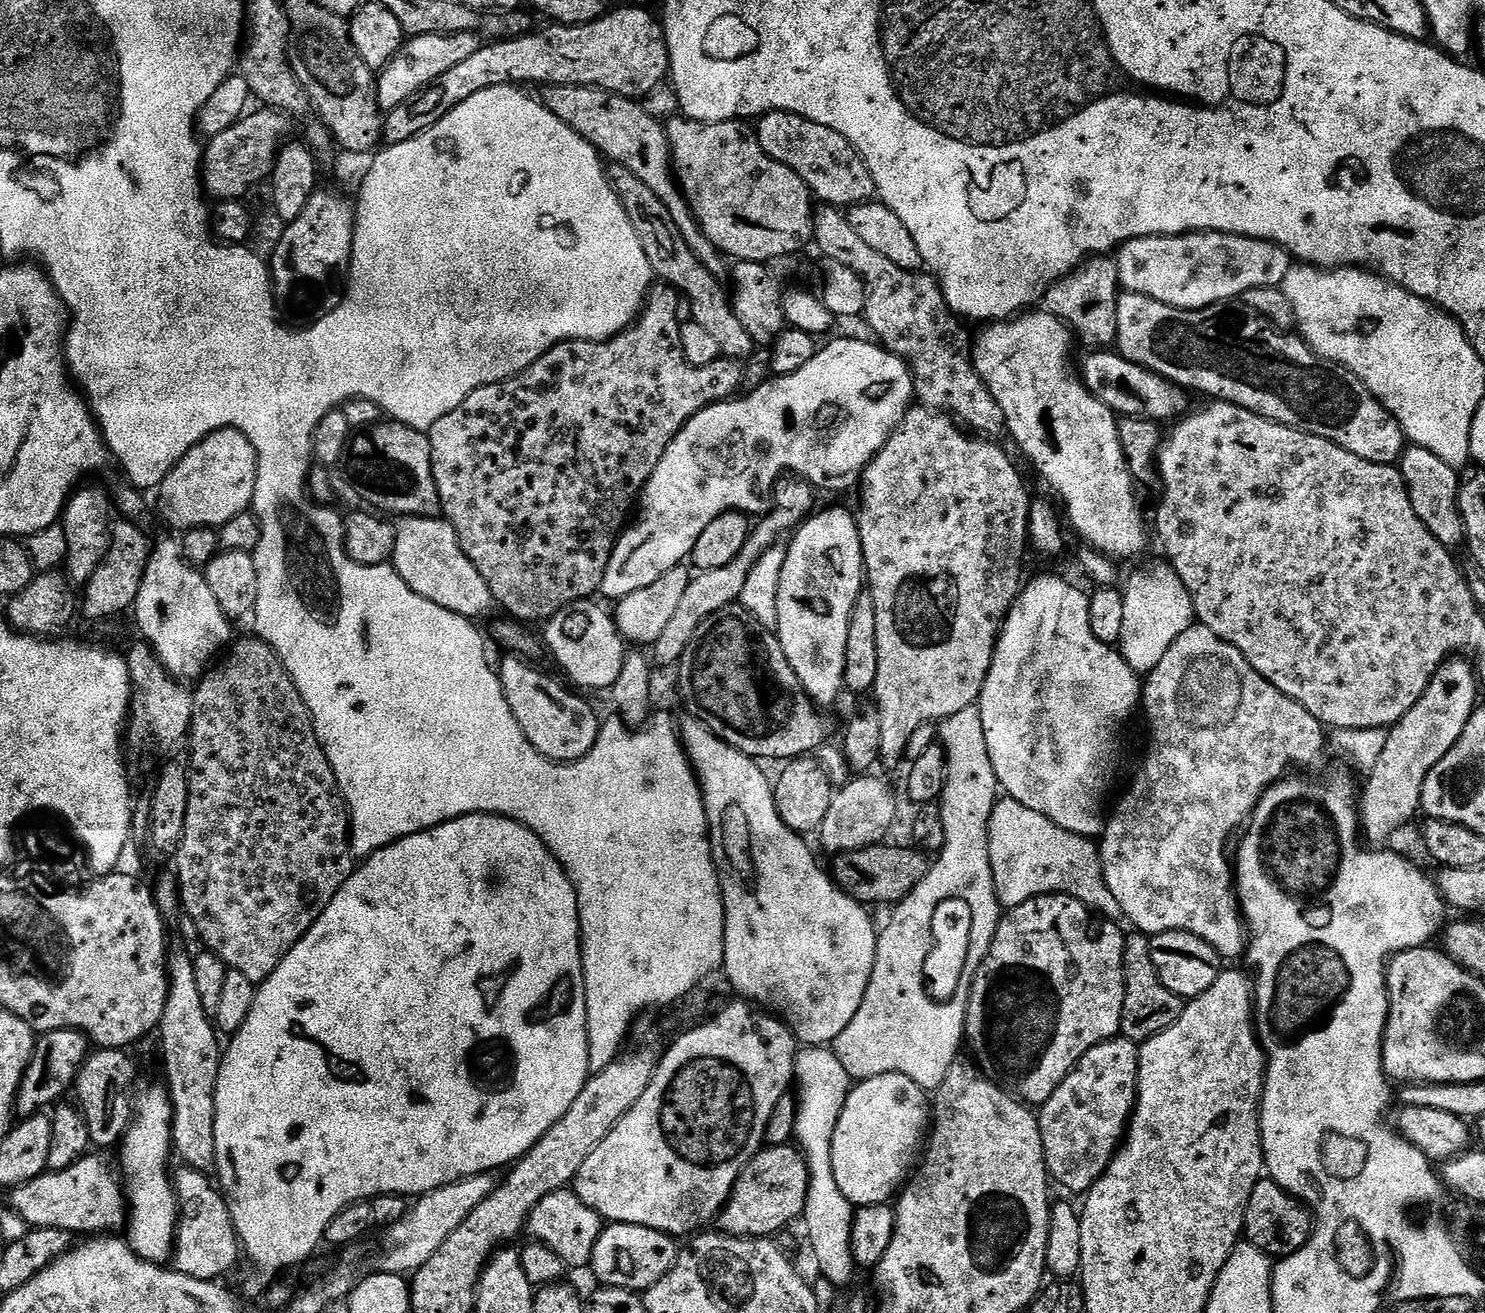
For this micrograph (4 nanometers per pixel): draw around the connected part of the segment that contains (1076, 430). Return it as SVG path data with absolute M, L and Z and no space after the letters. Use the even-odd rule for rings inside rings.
M1028 310L1023 314L1013 316L1011 320L989 323L985 328L988 329L980 337L975 337L971 360L974 362L974 366L982 378L982 382L986 382L990 394L994 394L998 406L1002 406L1002 414L1006 421L1007 431L1009 433L1012 431L1012 440L1020 447L1021 454L1032 462L1033 466L1036 467L1037 474L1068 503L1068 520L1072 523L1073 530L1085 540L1084 544L1089 549L1095 549L1097 552L1111 557L1116 562L1128 560L1131 556L1142 555L1144 547L1148 544L1148 532L1144 529L1144 512L1140 509L1139 498L1136 497L1138 485L1132 478L1132 472L1128 469L1128 463L1122 450L1118 417L1101 400L1094 398L1094 394L1090 394L1090 390L1084 385L1084 381L1074 371L1074 364L1071 364L1072 340L1074 344L1072 329L1054 314L1043 310Z

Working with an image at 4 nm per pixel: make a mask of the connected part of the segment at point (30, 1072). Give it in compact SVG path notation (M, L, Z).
M54 1030L45 1032L37 1039L30 1062L24 1071L20 1089L16 1095L15 1115L20 1120L41 1115L45 1110L61 1103L64 1096L73 1091L84 1061L90 1055L90 1041L82 1032Z

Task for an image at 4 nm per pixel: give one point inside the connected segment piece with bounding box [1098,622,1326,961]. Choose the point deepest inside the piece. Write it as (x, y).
(1219, 735)

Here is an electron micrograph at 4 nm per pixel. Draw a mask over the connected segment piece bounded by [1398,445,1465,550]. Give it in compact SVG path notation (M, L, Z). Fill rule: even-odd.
M1411 445L1405 449L1398 467L1411 496L1411 506L1423 525L1442 542L1444 548L1456 550L1465 543L1462 514L1459 512L1459 487L1452 486L1454 470L1424 447Z

